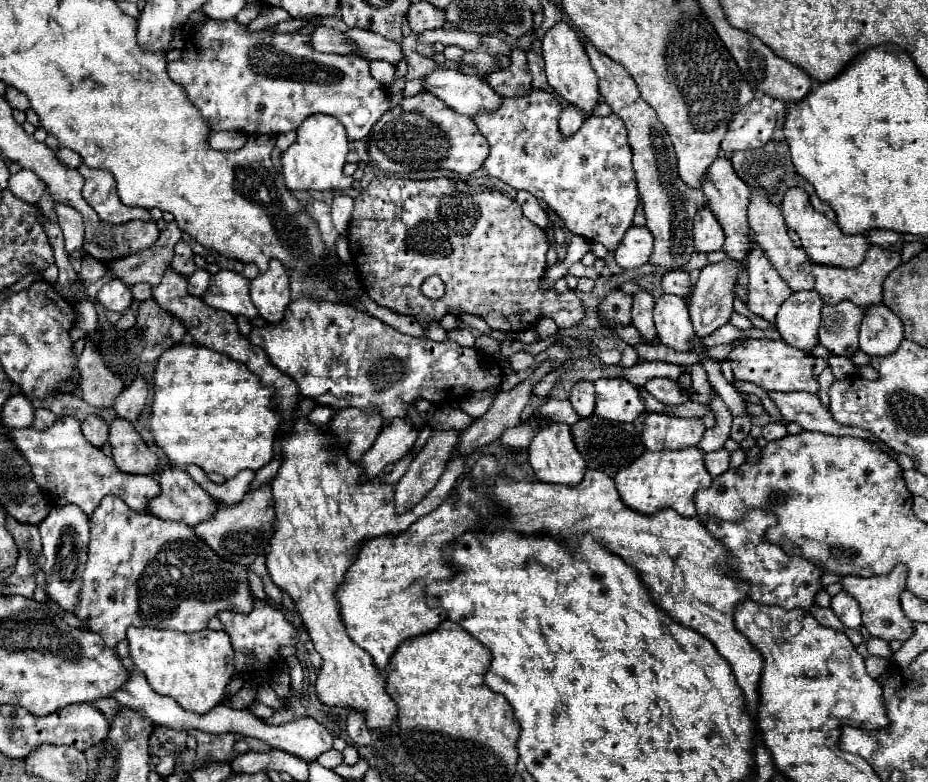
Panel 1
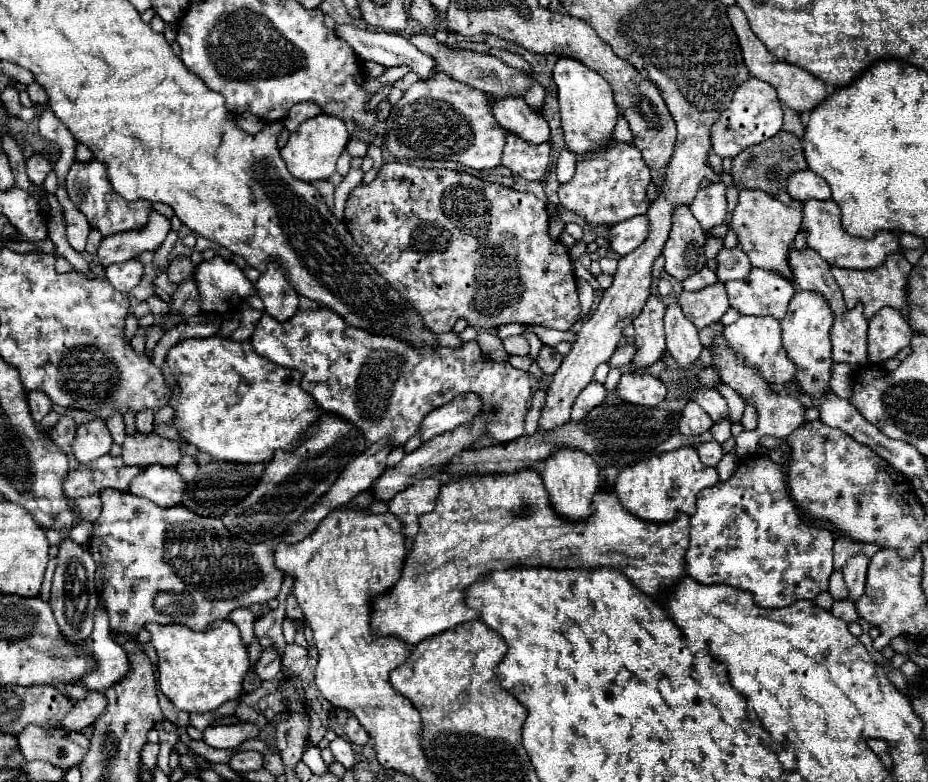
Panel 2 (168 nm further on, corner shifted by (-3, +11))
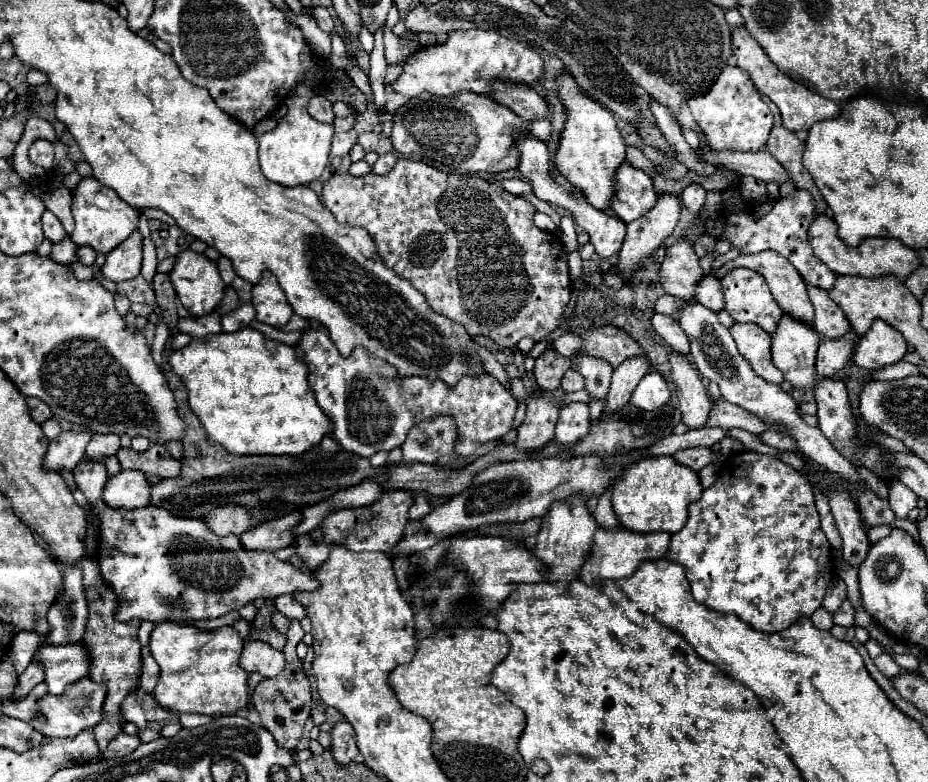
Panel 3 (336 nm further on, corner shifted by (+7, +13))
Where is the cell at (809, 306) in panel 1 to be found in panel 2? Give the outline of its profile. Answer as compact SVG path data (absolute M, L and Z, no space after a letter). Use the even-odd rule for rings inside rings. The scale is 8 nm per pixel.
M796 291L792 301L788 303L788 313L782 319L782 343L788 353L788 357L796 363L798 373L796 381L800 385L800 391L806 395L820 395L830 383L830 327L832 327L832 311L826 299L822 295L812 291Z

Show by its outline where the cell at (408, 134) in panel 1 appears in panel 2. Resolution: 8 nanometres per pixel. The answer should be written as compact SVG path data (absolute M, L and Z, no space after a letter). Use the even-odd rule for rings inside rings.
M446 73L414 83L386 119L384 147L398 161L456 161L472 169L500 165L506 135L488 109L484 91L454 81Z

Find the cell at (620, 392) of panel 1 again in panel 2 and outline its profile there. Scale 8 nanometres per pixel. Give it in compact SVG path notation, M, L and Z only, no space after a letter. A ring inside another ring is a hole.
M624 373L614 393L626 403L656 407L666 397L666 385L658 377L650 377L650 375L642 377L636 373Z

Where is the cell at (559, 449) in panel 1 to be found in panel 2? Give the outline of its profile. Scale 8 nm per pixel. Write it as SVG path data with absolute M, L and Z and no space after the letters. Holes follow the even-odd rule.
M566 447L562 451L552 451L552 455L548 455L542 463L542 479L554 511L568 519L586 519L592 513L592 495L600 487L600 469L594 459L584 451L570 451L570 447Z

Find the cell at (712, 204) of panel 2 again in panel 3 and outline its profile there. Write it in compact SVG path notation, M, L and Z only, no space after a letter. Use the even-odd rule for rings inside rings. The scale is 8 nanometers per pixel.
M690 183L684 187L682 195L680 195L684 207L690 211L690 213L698 213L706 201L706 189L698 183Z

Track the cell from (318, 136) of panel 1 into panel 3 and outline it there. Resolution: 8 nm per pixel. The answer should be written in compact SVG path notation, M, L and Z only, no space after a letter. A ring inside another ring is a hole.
M328 61L320 65L320 69L312 69L310 77L298 85L288 96L285 104L288 113L280 123L276 125L274 131L264 133L258 137L260 145L260 171L268 181L286 185L286 187L296 187L296 185L308 185L314 179L322 175L322 171L328 165L328 153L330 153L330 143L334 137L334 127L328 123L314 121L308 111L306 111L306 101L320 91L320 85L324 81L324 71L328 69Z

